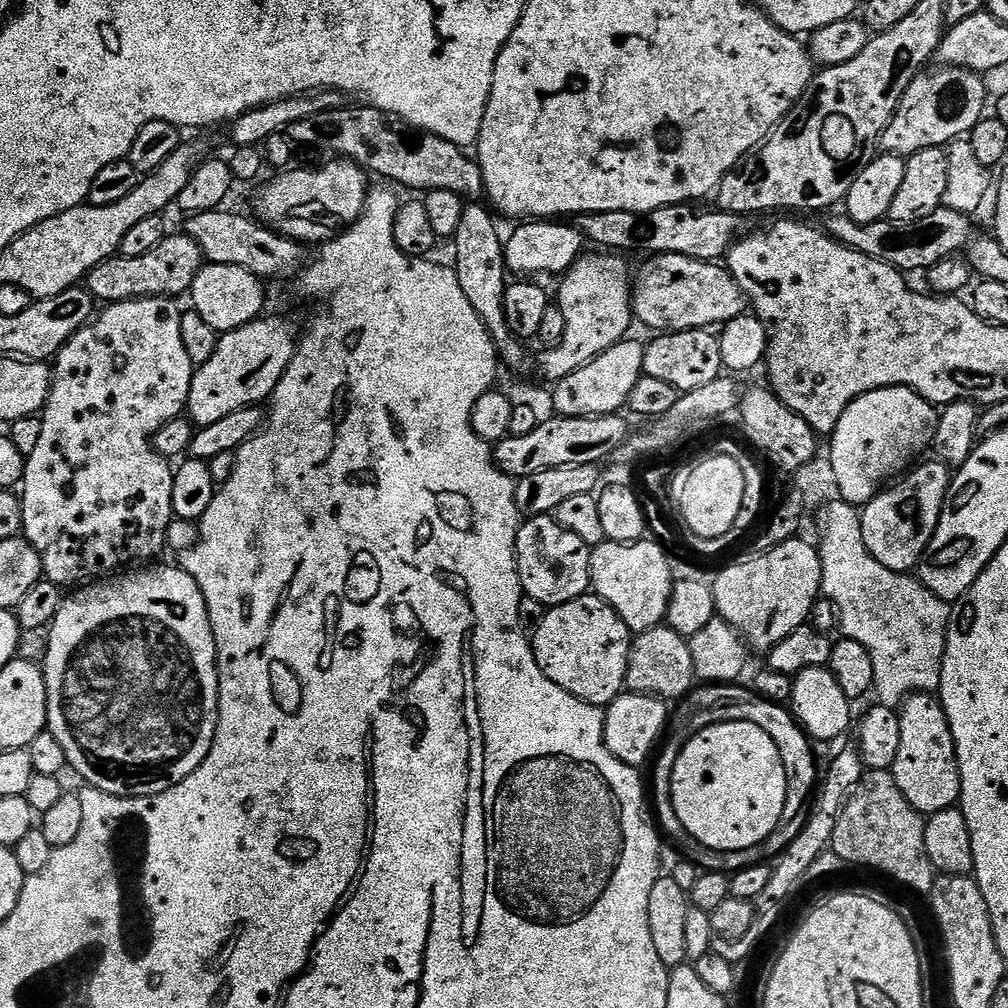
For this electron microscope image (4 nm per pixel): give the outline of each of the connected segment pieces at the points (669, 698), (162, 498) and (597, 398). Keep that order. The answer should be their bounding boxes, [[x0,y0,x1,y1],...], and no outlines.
[[624,626,696,702],[22,296,194,590],[552,338,645,417]]

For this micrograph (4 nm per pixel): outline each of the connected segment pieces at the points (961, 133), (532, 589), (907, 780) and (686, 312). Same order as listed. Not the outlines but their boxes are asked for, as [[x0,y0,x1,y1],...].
[[879,66,988,158],[516,515,592,606],[890,692,960,814],[632,254,747,333]]

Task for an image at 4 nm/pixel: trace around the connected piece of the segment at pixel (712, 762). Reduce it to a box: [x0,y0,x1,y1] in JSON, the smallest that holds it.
[672,722,786,853]

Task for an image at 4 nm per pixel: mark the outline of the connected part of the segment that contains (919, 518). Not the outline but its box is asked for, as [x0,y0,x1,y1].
[860,458,948,574]

